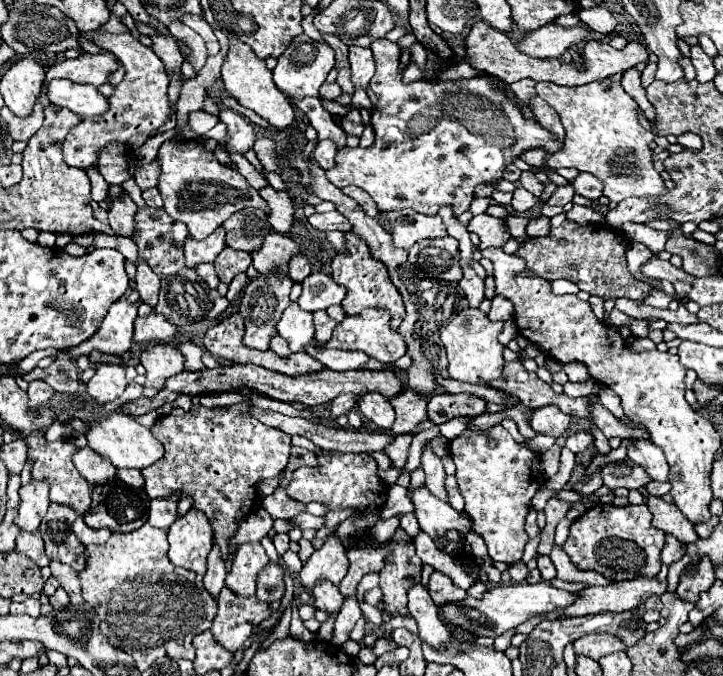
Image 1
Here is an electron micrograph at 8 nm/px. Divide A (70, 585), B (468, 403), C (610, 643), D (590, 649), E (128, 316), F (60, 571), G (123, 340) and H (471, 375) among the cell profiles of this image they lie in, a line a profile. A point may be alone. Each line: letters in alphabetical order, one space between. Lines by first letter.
A F
B
C D
E G
H

